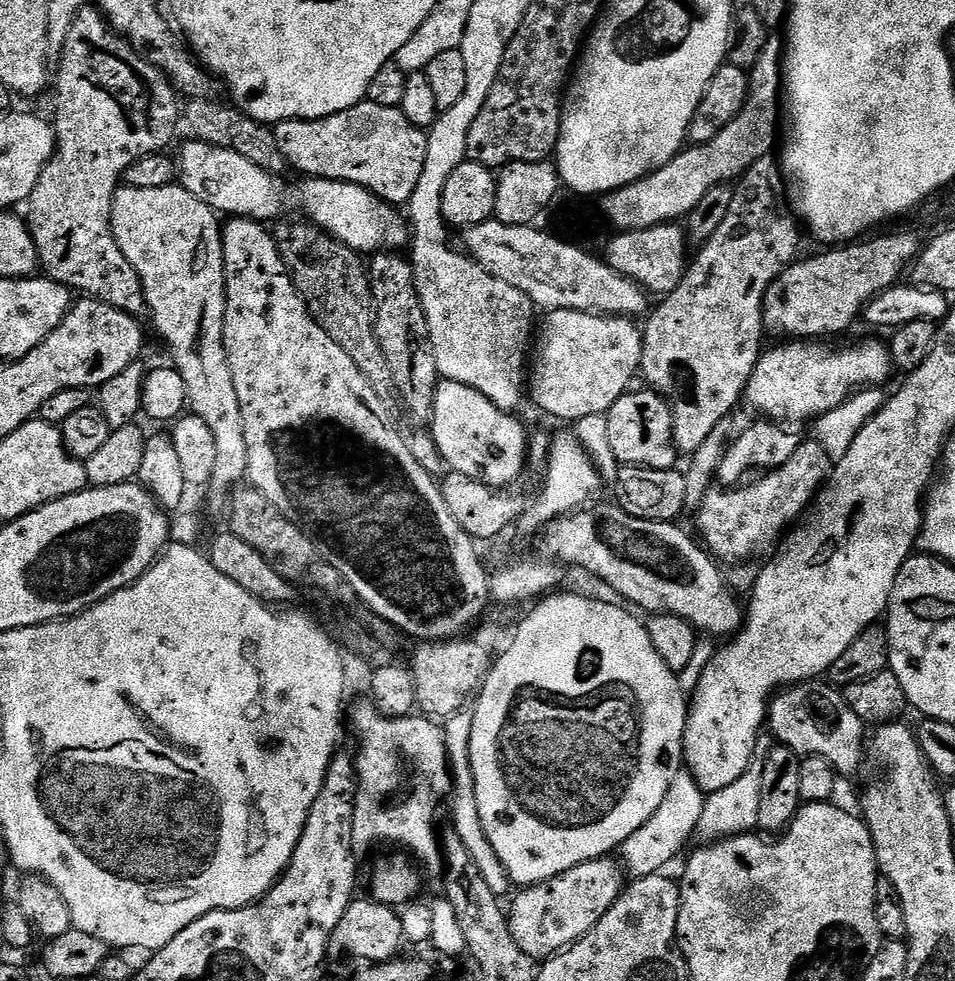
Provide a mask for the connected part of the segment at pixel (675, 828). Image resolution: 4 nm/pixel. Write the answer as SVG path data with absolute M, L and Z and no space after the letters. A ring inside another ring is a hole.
M682 770L674 774L674 782L666 798L662 798L662 806L658 806L656 813L642 827L634 830L634 834L630 834L630 838L626 838L626 842L618 849L623 871L632 880L663 873L664 867L687 846L688 839L696 836L698 818L702 818L705 795L691 772Z

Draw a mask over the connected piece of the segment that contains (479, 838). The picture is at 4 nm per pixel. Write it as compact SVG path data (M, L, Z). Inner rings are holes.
M467 711L447 717L446 723L443 725L448 763L452 770L452 783L454 785L454 799L451 801L451 804L453 803L452 820L456 823L453 824L454 831L462 838L466 850L470 850L470 858L474 858L482 878L486 878L486 886L490 886L490 890L494 890L496 896L503 897L504 891L510 888L508 872L502 866L498 854L494 854L494 846L490 846L490 842L482 830L482 822L478 818L478 802L474 798L474 776L470 766L470 746L468 745L471 725L472 717Z

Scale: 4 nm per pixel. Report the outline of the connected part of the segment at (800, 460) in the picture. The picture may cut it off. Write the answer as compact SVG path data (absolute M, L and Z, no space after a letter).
M808 438L808 441L800 442L792 450L784 464L757 475L753 484L744 482L739 486L728 486L732 488L725 492L710 490L698 506L697 512L700 513L696 520L700 523L699 539L713 557L725 556L728 560L740 560L736 562L744 562L747 556L763 548L771 549L808 511L833 467L834 461L824 453L822 445L816 439Z

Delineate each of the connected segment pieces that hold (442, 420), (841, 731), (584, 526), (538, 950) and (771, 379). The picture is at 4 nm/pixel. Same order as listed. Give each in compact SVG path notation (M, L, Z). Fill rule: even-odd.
M441 379L436 386L436 397L430 413L430 419L432 419L430 431L445 465L451 471L466 474L472 480L480 480L490 488L504 490L515 485L512 483L524 472L524 460L526 464L529 459L529 433L524 433L523 426L514 417L512 412L504 412L498 406L494 406L494 402L490 402L490 398L478 394L478 390L453 380Z
M827 682L793 684L777 692L768 705L766 724L769 729L772 727L771 735L783 747L794 750L802 758L826 758L841 777L852 776L855 772L857 775L861 771L866 726L858 714L850 710L843 695Z
M612 502L592 507L569 512L543 529L544 548L552 555L549 557L597 576L621 596L621 601L637 604L641 613L673 612L694 625L697 633L712 638L728 638L740 631L742 604L731 596L726 576L716 565L719 563L695 539L676 528L680 526L634 518Z
M612 858L587 860L584 864L574 866L546 882L521 887L517 891L520 893L512 900L512 909L509 907L506 912L510 934L518 944L518 950L522 950L522 954L526 954L531 960L543 962L549 956L555 956L577 940L581 940L603 918L606 910L614 906L614 902L626 887L625 873L621 865L615 859L613 860Z
M864 340L861 344L852 344L849 348L836 348L831 352L828 348L812 348L816 346L809 346L804 342L786 342L782 348L772 348L769 347L767 351L763 353L760 357L760 361L754 366L754 374L750 378L748 383L748 389L744 392L744 400L746 404L749 404L756 412L765 412L772 420L808 420L808 422L815 421L817 416L826 414L830 410L834 410L846 402L848 397L852 395L853 392L863 389L865 386L884 386L887 385L887 380L891 378L892 373L894 373L894 367L892 365L892 358L889 352L889 345L882 342L879 344L876 340Z

